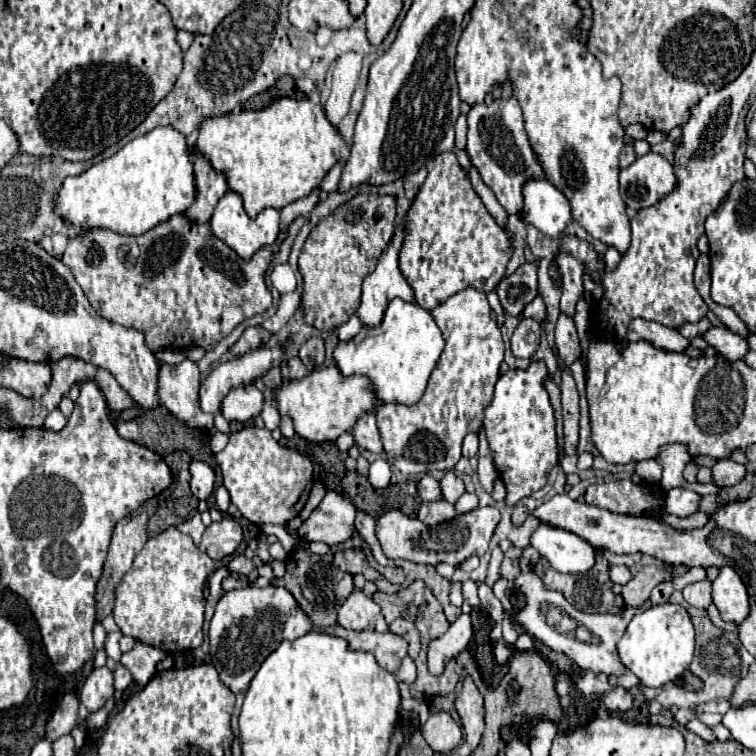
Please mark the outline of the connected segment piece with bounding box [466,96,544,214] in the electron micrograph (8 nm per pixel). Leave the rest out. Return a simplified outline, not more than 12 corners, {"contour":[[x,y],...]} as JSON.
{"contour":[[516,98],[468,112],[472,164],[508,214],[544,178]]}

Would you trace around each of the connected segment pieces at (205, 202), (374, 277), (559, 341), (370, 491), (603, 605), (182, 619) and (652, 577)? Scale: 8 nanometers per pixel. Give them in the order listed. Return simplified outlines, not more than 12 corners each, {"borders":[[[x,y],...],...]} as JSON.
{"borders":[[[196,154],[196,202],[186,210],[208,222],[228,180],[204,154]],[[398,224],[376,270],[364,280],[358,318],[382,322],[392,298],[414,302],[398,268],[404,228]],[[560,314],[556,346],[564,364],[580,358],[574,320]],[[346,472],[342,488],[358,510],[416,516],[416,480],[374,490],[368,478]],[[546,558],[534,564],[548,590],[558,590],[582,612],[618,614],[608,560],[578,576],[554,570]],[[174,526],[116,588],[118,628],[164,652],[202,644],[214,560]],[[642,566],[624,584],[626,606],[640,606],[656,584],[682,576],[688,566]]]}

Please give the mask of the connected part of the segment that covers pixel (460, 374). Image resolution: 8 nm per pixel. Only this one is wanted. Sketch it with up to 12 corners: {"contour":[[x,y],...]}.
{"contour":[[486,294],[432,310],[446,348],[412,406],[376,410],[410,476],[478,434],[504,360]]}

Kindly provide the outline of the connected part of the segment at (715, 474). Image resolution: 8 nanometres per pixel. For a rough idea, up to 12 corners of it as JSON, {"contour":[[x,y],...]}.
{"contour":[[732,460],[712,466],[712,484],[724,488],[738,484],[746,468]]}

